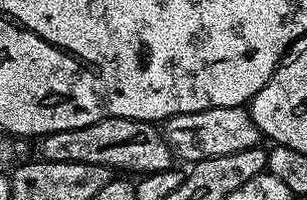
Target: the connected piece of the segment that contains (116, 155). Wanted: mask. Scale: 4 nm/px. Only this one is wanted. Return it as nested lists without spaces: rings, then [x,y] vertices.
[[[100,118],[95,124],[87,124],[87,128],[51,132],[38,142],[41,143],[35,146],[35,154],[37,150],[36,157],[40,161],[103,164],[112,171],[128,172],[133,176],[163,172],[170,169],[175,162],[173,149],[167,145],[164,133],[154,123],[130,118]]]

